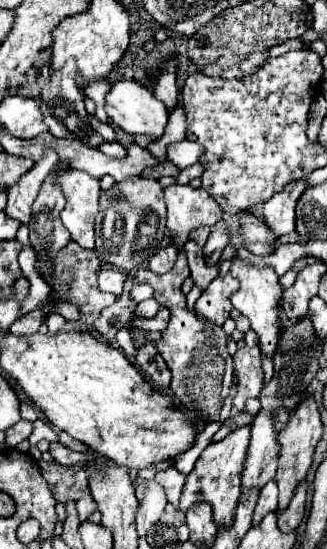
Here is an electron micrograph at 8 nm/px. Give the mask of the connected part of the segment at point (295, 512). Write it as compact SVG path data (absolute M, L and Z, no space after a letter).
M300 482L296 486L296 492L294 492L294 498L290 500L288 508L286 510L280 510L276 516L278 516L278 528L282 532L288 532L288 530L296 530L302 516L304 516L304 506L306 506L306 482Z

